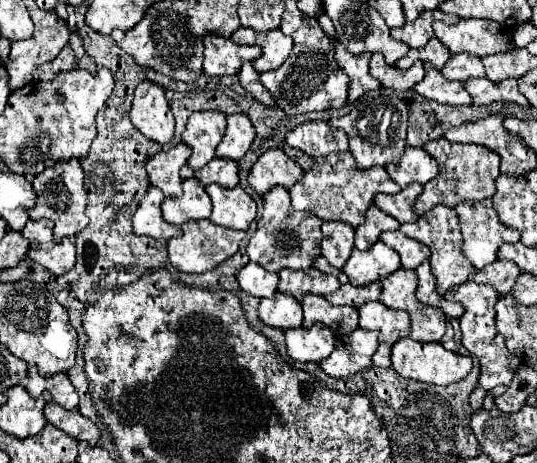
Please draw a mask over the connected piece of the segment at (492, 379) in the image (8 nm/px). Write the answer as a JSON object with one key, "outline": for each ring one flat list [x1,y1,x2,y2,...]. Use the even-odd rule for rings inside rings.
{"outline":[[464,282,464,284,448,290,444,294,444,298,460,302,464,306,464,314,460,318,462,344,468,352,472,352,480,360,478,388,492,390,498,384,510,384,510,380,514,376,514,370,520,366,520,360,516,358,516,354,512,354,506,348,504,338,496,330,496,324,494,324,494,306,496,306,496,300,498,300,496,290,492,290,492,286,484,286,484,284,476,284,476,282]]}

